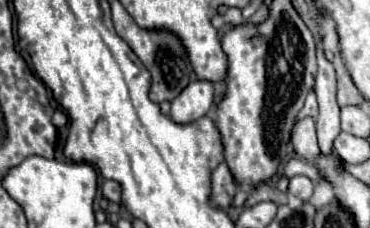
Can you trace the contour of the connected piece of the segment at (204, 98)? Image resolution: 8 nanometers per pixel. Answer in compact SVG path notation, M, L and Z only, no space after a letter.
M192 81L174 101L170 117L178 125L188 125L204 117L214 103L214 87L210 81Z

